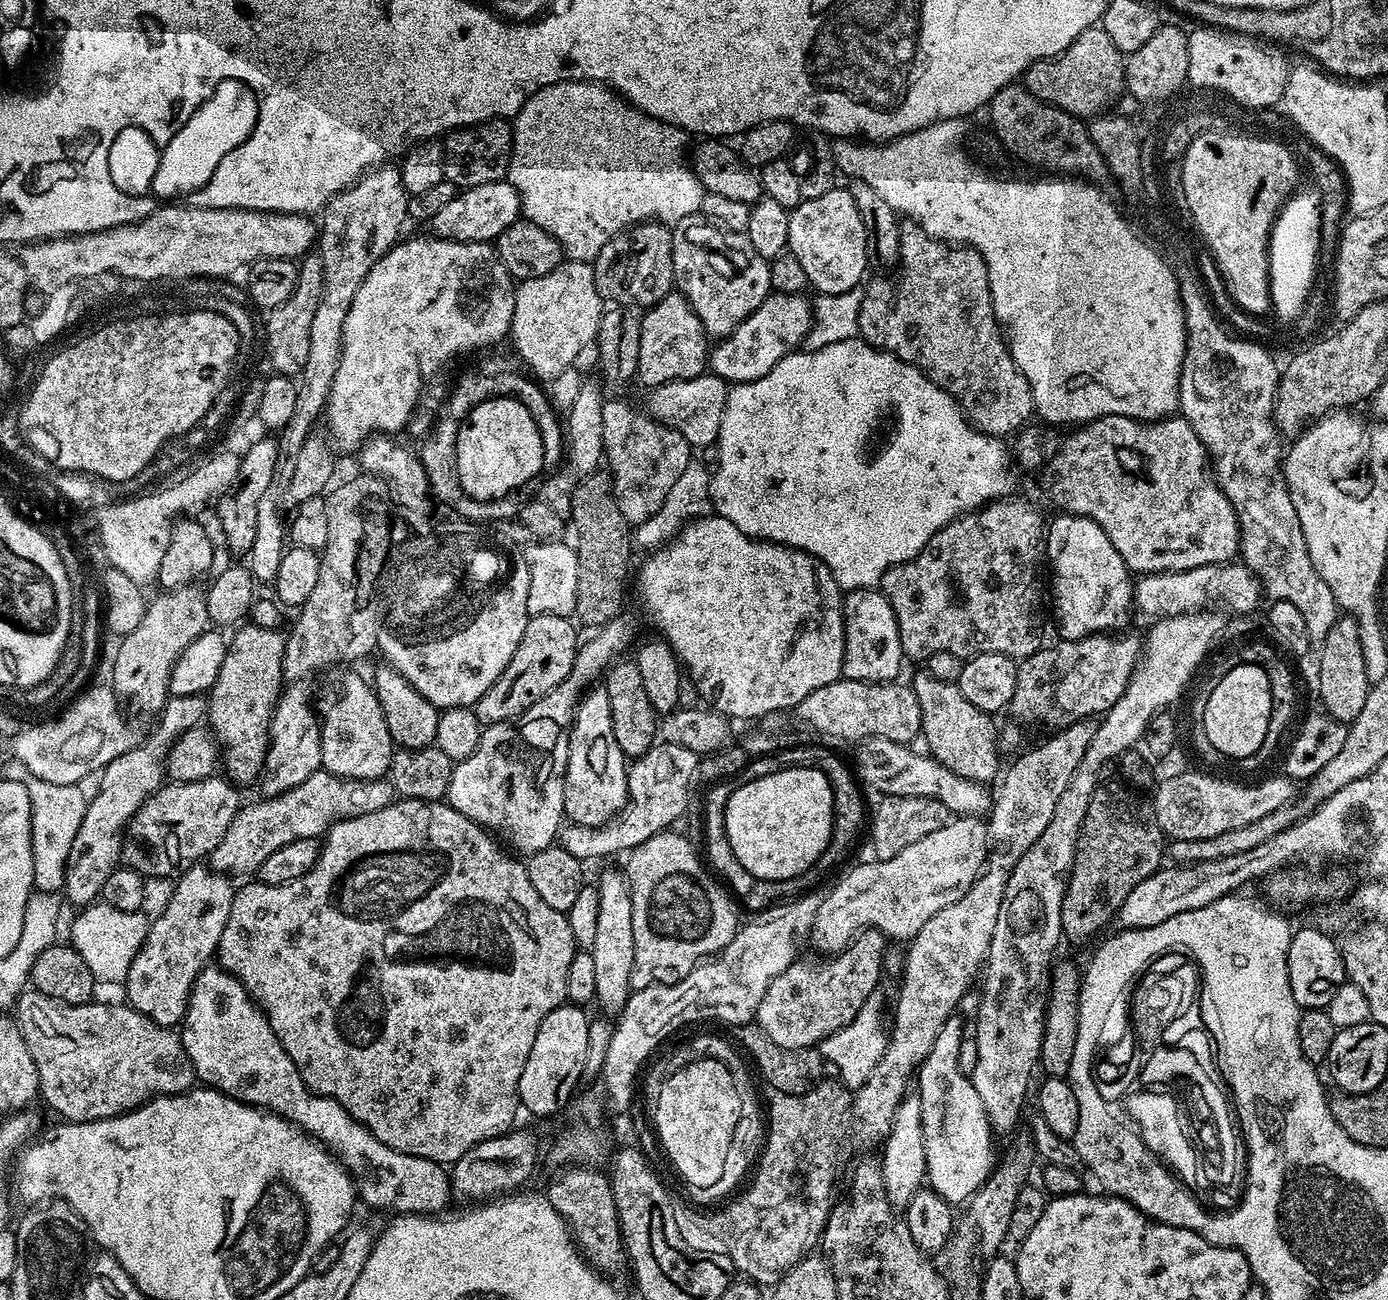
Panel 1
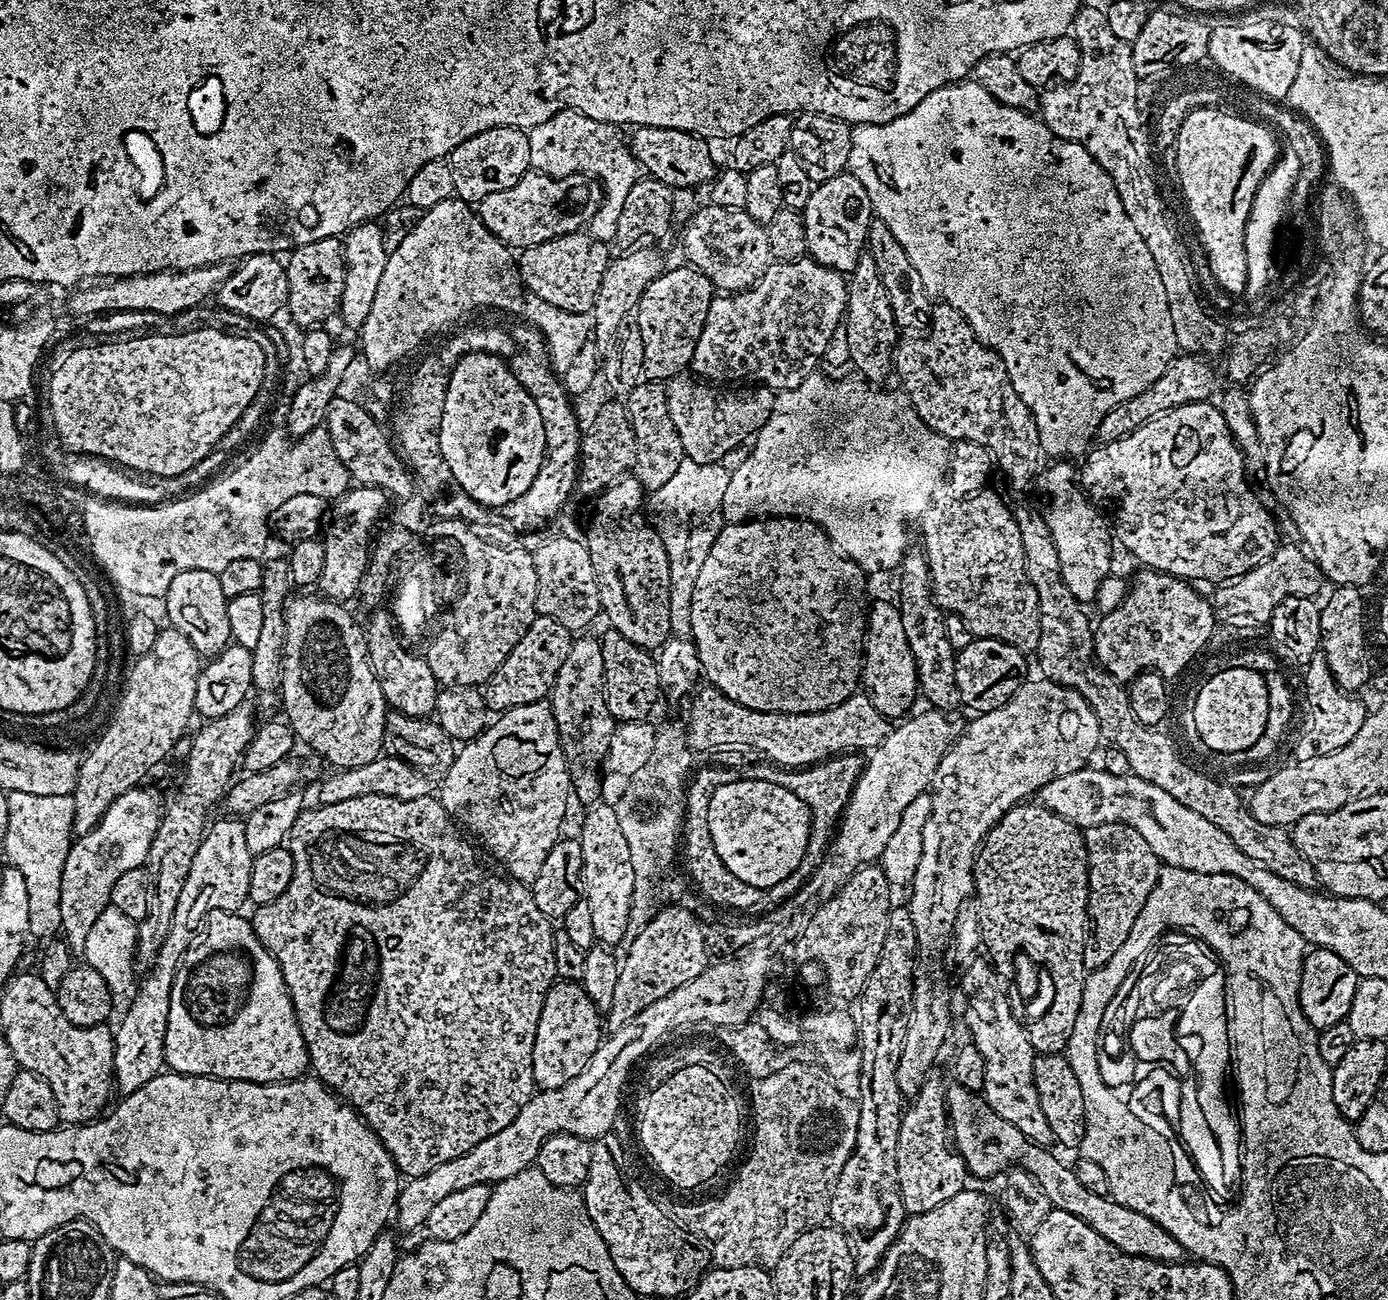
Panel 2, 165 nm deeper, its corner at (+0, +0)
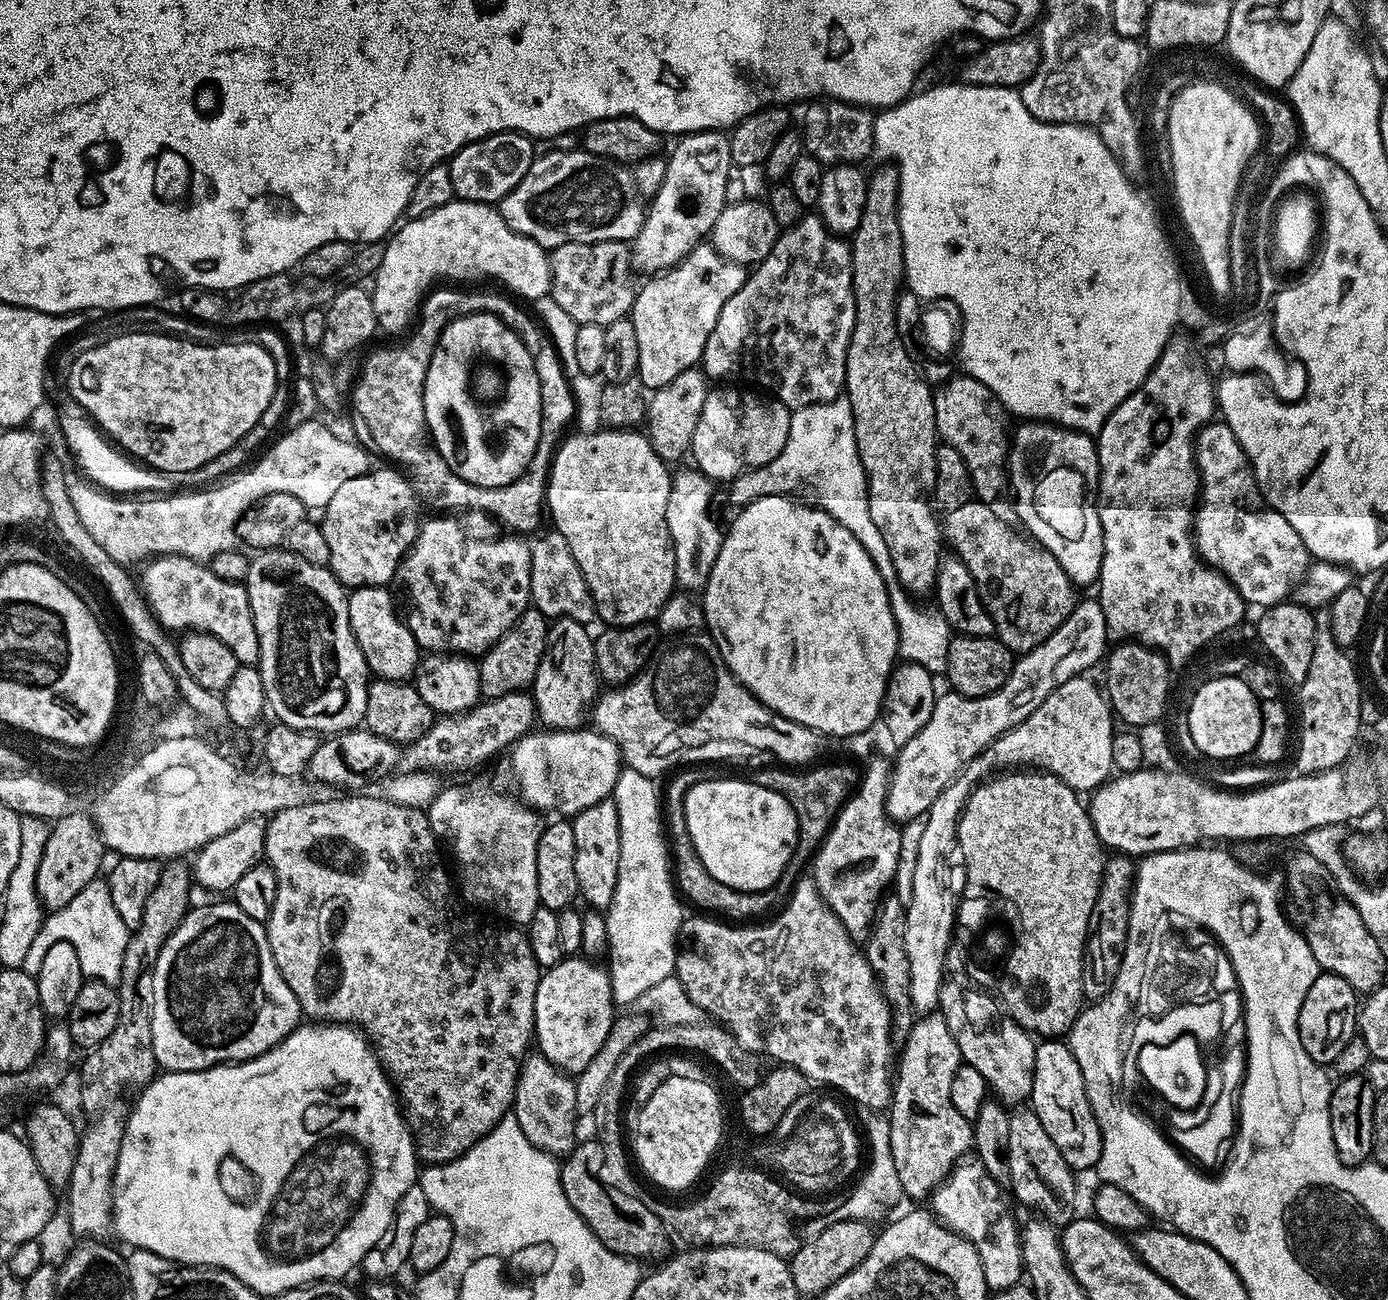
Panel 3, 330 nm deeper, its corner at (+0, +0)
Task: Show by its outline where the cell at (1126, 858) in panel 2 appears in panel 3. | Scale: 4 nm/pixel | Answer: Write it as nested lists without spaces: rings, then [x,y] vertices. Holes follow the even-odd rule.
[[[1112,854],[1105,859],[1104,876],[1100,880],[1098,898],[1088,923],[1088,941],[1084,943],[1084,973],[1082,986],[1084,999],[1088,1002],[1100,1000],[1110,992],[1126,955],[1126,945],[1130,931],[1128,909],[1130,907],[1130,889],[1134,883],[1134,864],[1123,854]]]

